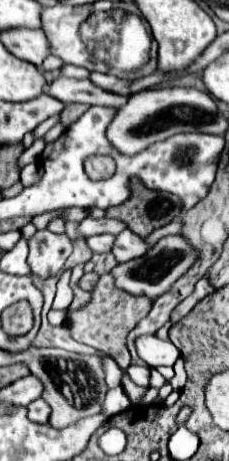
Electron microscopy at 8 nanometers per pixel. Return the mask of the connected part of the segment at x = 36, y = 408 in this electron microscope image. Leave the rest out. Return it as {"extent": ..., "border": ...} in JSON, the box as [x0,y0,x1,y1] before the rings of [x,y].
{"extent":[28,399,50,423],"border":[[[36,399],[28,405],[28,419],[34,423],[48,423],[50,417],[50,407],[44,399]]]}

